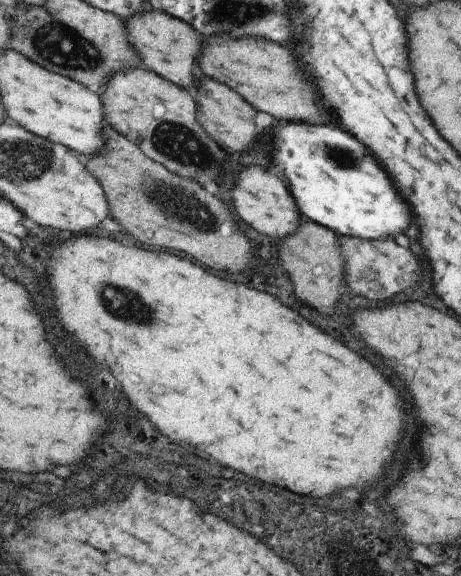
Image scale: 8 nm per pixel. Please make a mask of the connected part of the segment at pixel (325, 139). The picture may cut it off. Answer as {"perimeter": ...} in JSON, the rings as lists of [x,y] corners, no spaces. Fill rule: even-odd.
{"perimeter":[[[277,123],[271,128],[273,135],[273,165],[279,171],[291,197],[294,197],[295,207],[305,219],[319,223],[334,231],[336,235],[345,237],[361,237],[361,239],[383,239],[397,237],[407,231],[411,221],[409,207],[395,191],[389,175],[377,163],[377,159],[359,143],[353,135],[343,133],[335,125],[305,125],[305,123]]]}

